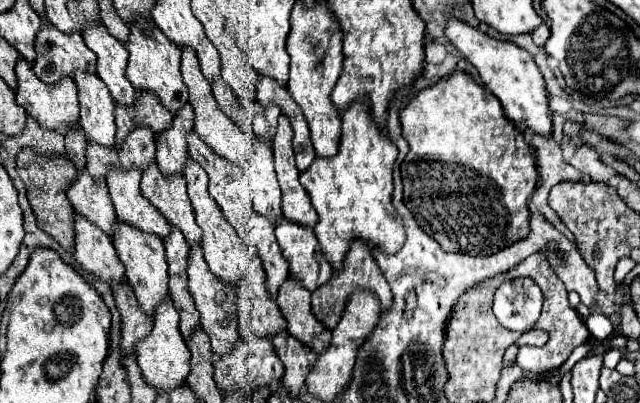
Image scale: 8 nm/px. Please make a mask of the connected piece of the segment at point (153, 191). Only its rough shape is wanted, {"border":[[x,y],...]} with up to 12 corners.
{"border":[[156,163],[142,173],[142,195],[178,227],[188,247],[202,229],[186,179],[164,177]]}

